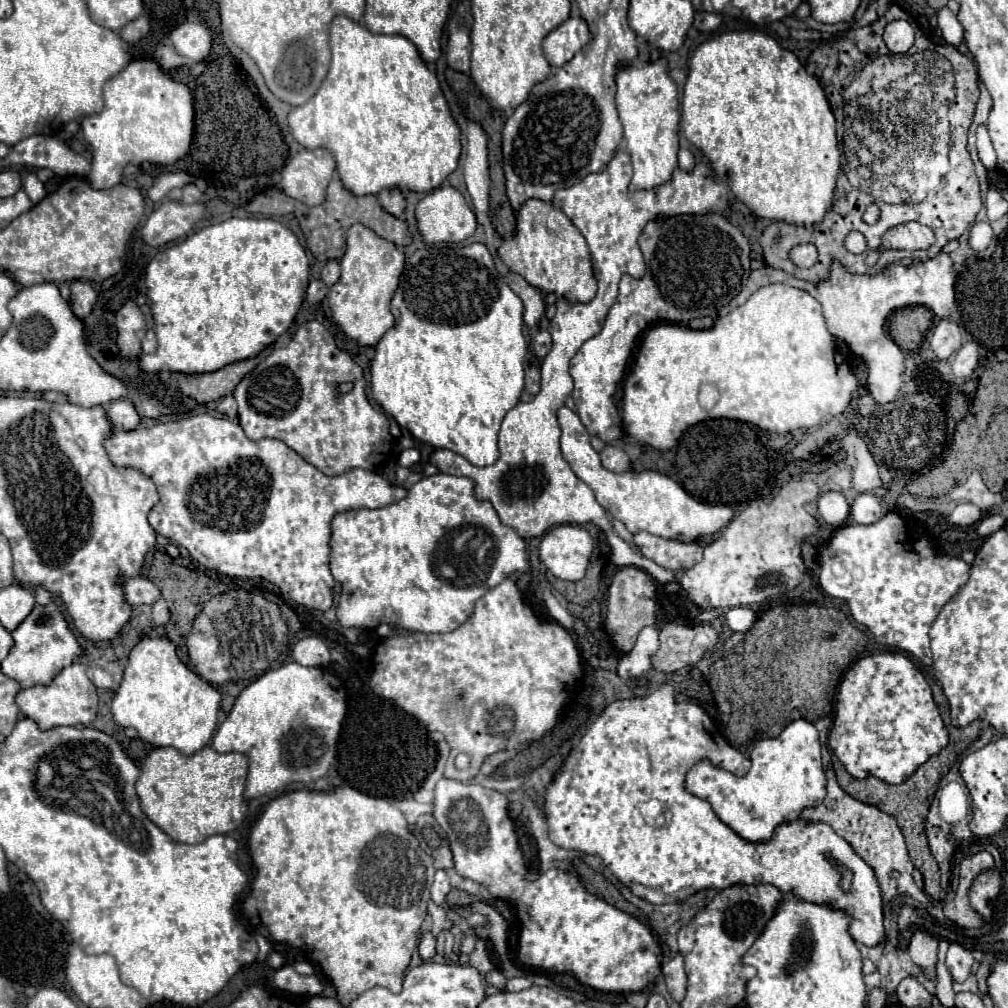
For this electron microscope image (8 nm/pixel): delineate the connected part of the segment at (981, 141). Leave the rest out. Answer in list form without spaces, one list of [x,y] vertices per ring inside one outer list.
[[[980,126],[978,132],[976,132],[976,148],[978,148],[978,158],[984,164],[984,168],[986,170],[994,168],[996,166],[996,152],[992,148],[992,142],[990,142],[986,126]]]

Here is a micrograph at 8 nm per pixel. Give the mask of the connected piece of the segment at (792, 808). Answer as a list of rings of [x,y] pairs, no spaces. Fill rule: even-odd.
[[[794,720],[778,738],[756,742],[750,772],[742,777],[702,760],[688,772],[686,788],[698,798],[708,800],[716,816],[740,838],[748,842],[768,842],[776,826],[800,818],[804,808],[818,806],[826,796],[818,730],[806,720]]]

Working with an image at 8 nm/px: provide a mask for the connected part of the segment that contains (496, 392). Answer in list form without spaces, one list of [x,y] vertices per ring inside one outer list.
[[[442,244],[442,246],[434,246],[434,248],[416,250],[408,258],[404,272],[402,272],[402,278],[400,278],[400,286],[392,298],[392,314],[396,318],[396,324],[376,344],[376,354],[372,360],[372,380],[370,380],[374,400],[386,410],[386,414],[390,414],[400,424],[400,428],[406,428],[416,440],[426,442],[434,448],[452,450],[452,452],[464,456],[474,466],[494,464],[498,460],[500,424],[502,424],[506,412],[518,404],[520,394],[524,390],[524,378],[518,374],[518,356],[528,348],[526,338],[522,334],[522,312],[524,312],[522,300],[510,290],[504,276],[496,270],[494,260],[492,260],[492,256],[484,244],[470,244],[470,246],[446,246],[446,244]]]

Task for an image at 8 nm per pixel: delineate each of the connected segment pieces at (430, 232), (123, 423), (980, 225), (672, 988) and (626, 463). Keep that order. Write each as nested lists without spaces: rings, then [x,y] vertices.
[[[440,186],[426,194],[416,206],[416,228],[424,240],[424,244],[442,244],[442,242],[462,242],[470,238],[476,230],[476,216],[468,208],[464,196],[452,186]]]
[[[116,400],[108,406],[108,418],[114,430],[136,430],[140,424],[140,416],[130,400]]]
[[[976,222],[970,230],[968,246],[972,250],[980,252],[980,250],[986,250],[990,242],[992,242],[992,228],[986,228],[986,222]]]
[[[676,954],[672,960],[668,960],[662,966],[666,988],[674,1002],[680,1002],[686,996],[686,972],[684,972],[684,958],[682,954]]]
[[[606,444],[606,448],[600,452],[602,466],[612,470],[612,472],[628,472],[630,470],[630,456],[612,444]]]

